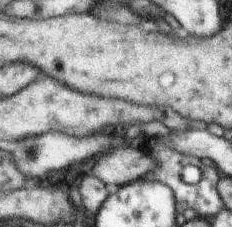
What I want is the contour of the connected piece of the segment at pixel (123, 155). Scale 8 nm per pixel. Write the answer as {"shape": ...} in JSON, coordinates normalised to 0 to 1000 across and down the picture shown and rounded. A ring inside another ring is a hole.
{"shape":[[[496,652],[397,705],[379,722],[375,767],[427,780],[483,833],[603,793],[672,736],[677,709],[638,665]]]}

